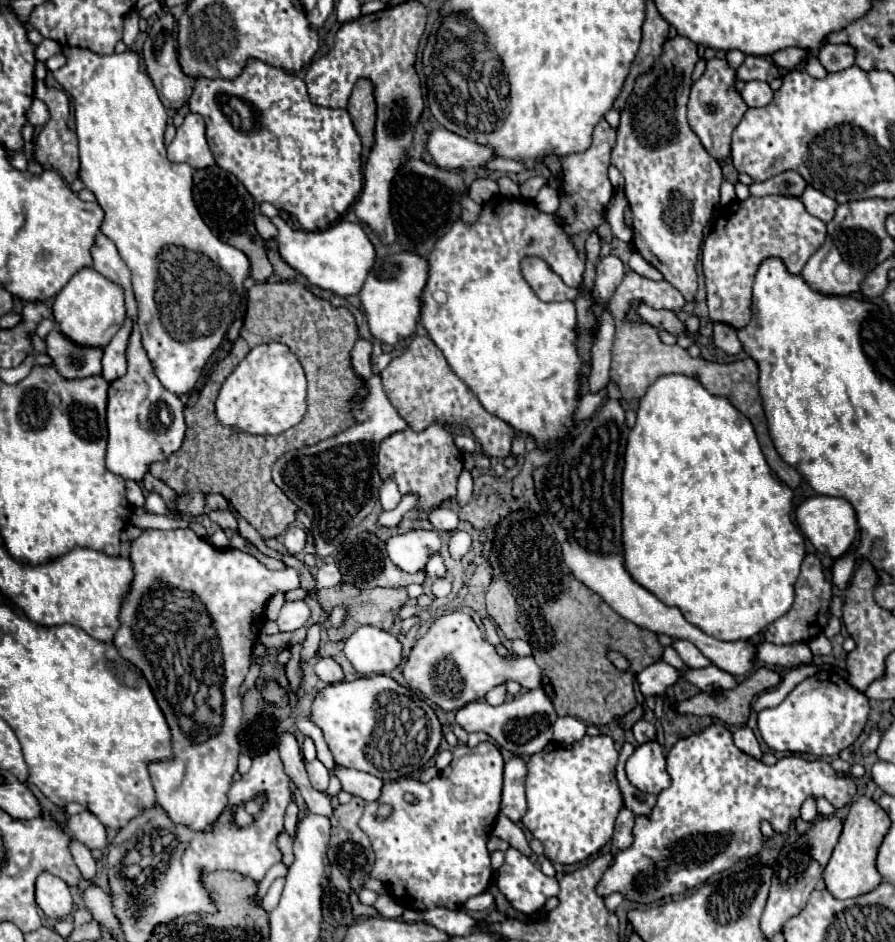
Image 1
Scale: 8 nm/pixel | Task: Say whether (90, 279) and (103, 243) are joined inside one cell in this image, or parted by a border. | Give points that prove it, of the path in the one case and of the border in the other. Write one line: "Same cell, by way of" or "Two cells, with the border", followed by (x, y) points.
Two cells, with the border (92, 267), (96, 272), (100, 272), (102, 276), (108, 278), (108, 280), (112, 280), (112, 282), (122, 286), (125, 294), (127, 317)

